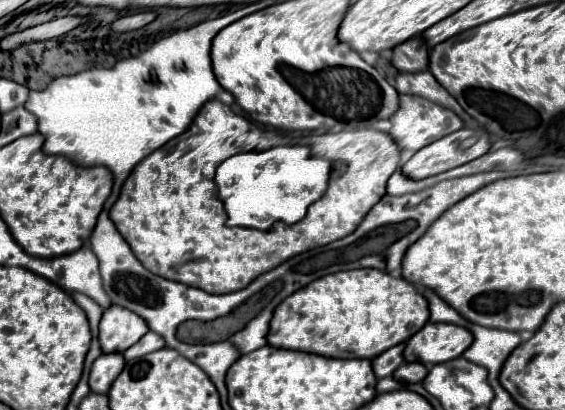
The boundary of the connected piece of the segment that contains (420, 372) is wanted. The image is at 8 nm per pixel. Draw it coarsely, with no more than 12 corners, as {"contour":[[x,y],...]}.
{"contour":[[404,363],[394,379],[420,383],[428,369],[422,363]]}

